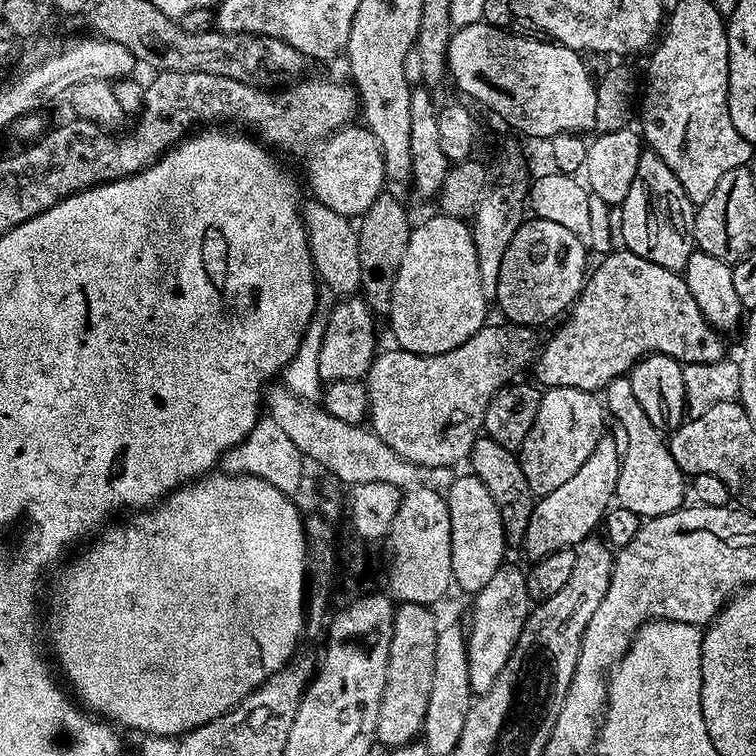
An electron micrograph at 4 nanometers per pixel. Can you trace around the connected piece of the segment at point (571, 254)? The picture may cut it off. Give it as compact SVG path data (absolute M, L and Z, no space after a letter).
M525 219L502 258L495 303L500 304L508 315L505 317L513 324L540 326L543 320L554 319L563 308L571 309L584 288L589 267L587 255L585 241L557 222Z

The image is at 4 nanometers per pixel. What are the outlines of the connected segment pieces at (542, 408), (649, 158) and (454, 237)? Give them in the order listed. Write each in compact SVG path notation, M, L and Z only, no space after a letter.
M549 388L540 397L538 418L530 434L526 434L524 445L518 450L520 465L530 482L533 497L539 498L558 490L562 482L568 481L590 458L594 446L598 446L601 436L605 435L605 401L597 393L573 388Z
M641 151L629 193L619 208L622 214L623 247L638 258L646 258L646 262L654 262L654 266L683 273L684 267L690 262L690 254L694 251L694 205L686 190L682 190L682 182L674 178L674 170L670 170L670 166L666 166L666 162L662 162L656 152Z
M435 214L411 229L393 284L392 332L405 352L446 354L485 327L490 301L483 297L472 229L463 219Z

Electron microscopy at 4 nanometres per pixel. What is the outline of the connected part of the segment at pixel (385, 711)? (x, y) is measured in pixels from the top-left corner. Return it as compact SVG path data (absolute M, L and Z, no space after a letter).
M401 603L392 617L392 641L386 670L386 690L382 694L382 706L378 710L376 744L385 744L388 750L413 743L421 735L426 718L426 702L430 702L430 682L434 678L434 646L438 623L432 617L433 609L422 604Z

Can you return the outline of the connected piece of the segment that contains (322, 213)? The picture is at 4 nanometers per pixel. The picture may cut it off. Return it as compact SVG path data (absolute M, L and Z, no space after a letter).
M314 198L303 201L302 219L304 232L308 235L308 249L312 266L316 269L319 283L331 288L340 298L355 295L361 289L361 268L358 254L358 233L353 221L347 216L330 210L330 206L326 206Z

